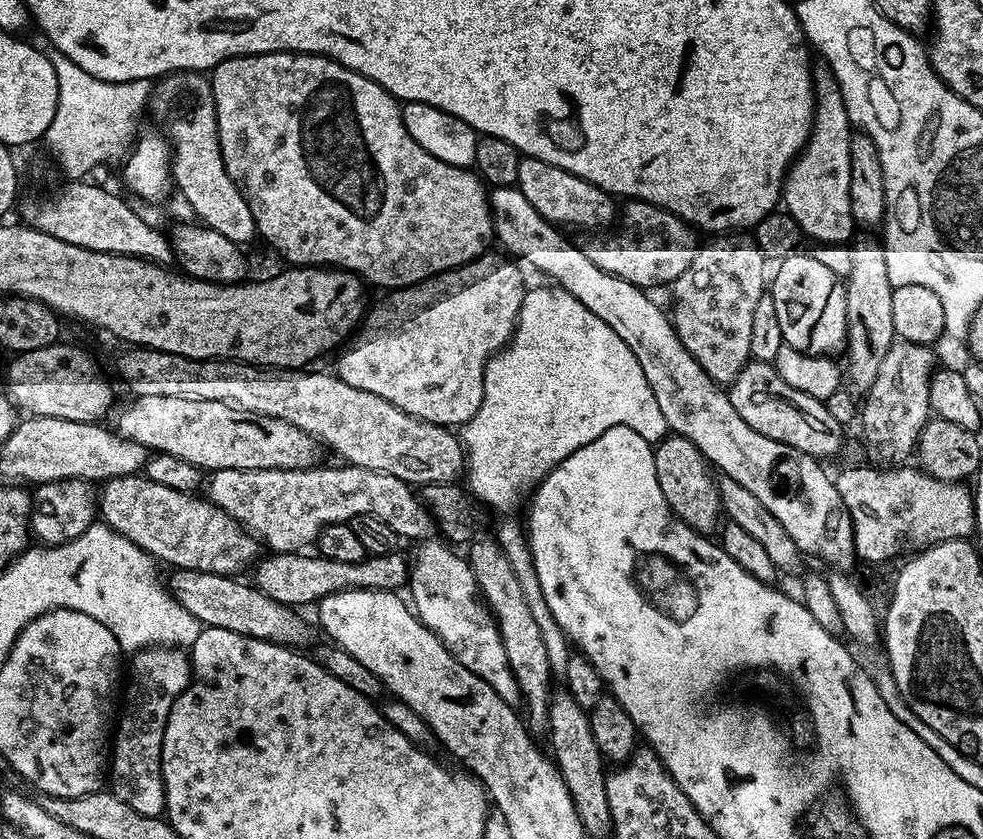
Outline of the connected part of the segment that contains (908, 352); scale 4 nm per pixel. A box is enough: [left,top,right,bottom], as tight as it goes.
[858,343,934,466]

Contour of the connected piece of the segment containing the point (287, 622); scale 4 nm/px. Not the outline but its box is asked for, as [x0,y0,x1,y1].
[171,568,313,650]

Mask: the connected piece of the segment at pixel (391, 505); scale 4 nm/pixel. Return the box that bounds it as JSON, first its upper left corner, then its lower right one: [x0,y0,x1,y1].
[206,463,434,552]

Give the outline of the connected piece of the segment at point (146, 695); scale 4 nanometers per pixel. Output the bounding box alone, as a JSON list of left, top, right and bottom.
[110,647,192,817]

